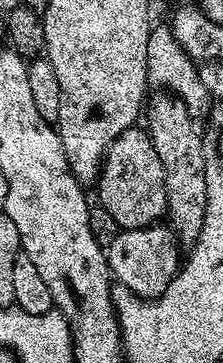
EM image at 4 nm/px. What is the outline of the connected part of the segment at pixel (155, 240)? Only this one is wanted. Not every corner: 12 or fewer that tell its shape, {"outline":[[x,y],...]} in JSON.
{"outline":[[172,228],[126,229],[107,246],[112,276],[158,297],[179,268]]}

